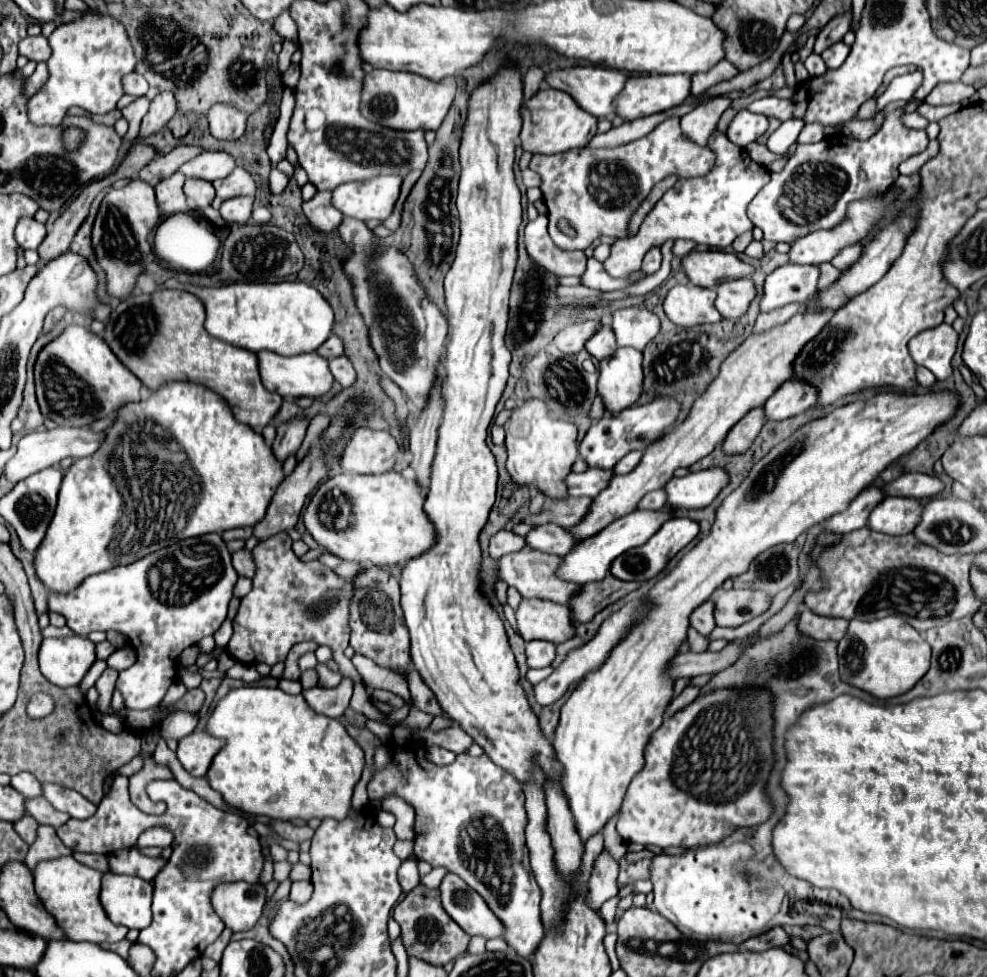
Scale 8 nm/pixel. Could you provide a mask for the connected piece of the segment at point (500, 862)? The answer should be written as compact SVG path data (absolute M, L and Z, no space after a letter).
M411 742L403 748L395 748L395 760L387 770L381 770L367 784L369 798L381 800L387 794L397 794L415 808L415 856L433 866L443 866L449 872L465 880L473 890L477 890L487 906L505 926L503 940L523 958L531 958L543 940L543 924L539 922L539 886L531 878L531 868L527 862L525 850L525 808L523 808L523 790L517 778L497 766L487 754L473 758L469 754L459 754L451 766L431 766L427 752L419 742Z

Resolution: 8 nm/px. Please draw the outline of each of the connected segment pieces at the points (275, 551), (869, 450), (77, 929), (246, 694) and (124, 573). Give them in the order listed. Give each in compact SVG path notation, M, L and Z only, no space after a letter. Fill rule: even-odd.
M287 532L275 534L259 542L253 548L253 560L257 566L253 576L253 590L245 598L241 598L239 612L233 618L233 636L227 644L227 652L243 664L265 662L273 666L277 662L283 662L291 646L297 642L313 640L319 646L329 646L341 674L349 676L355 684L351 708L371 718L375 710L367 706L367 686L351 660L343 654L343 650L349 646L351 632L351 628L347 626L347 602L351 600L351 582L335 576L333 570L323 566L319 560L303 564L293 554L291 538ZM299 596L303 598L301 604L297 602Z
M939 392L923 396L877 394L871 400L857 400L853 404L835 408L829 416L809 422L787 440L777 444L765 458L761 458L753 466L751 474L741 482L741 486L723 500L711 526L711 534L703 538L703 542L695 544L681 558L681 562L653 586L655 602L659 602L659 606L655 606L651 622L643 622L643 626L639 626L639 630L635 630L635 634L631 634L631 638L627 638L627 642L623 642L623 646L619 646L619 650L611 654L611 658L607 658L607 666L601 666L599 670L595 670L595 674L587 674L587 678L579 682L575 692L561 708L561 720L555 730L553 750L555 758L563 766L559 784L569 802L569 810L573 812L581 844L585 844L593 834L601 834L605 824L621 810L627 786L645 764L643 750L653 730L661 726L663 712L673 696L673 682L667 682L667 678L663 678L663 666L667 666L671 654L677 654L679 644L685 640L691 610L695 610L699 602L705 602L713 594L713 590L719 588L727 578L747 572L751 558L767 550L767 546L793 542L809 526L815 526L845 510L849 502L867 484L871 484L885 466L913 450L927 434L933 432L937 424L951 418L955 406L957 398L953 394Z
M63 856L57 860L39 862L33 876L35 876L37 896L41 898L47 912L55 916L55 920L65 930L69 940L103 944L103 942L119 942L125 938L127 928L113 924L107 918L107 914L99 902L101 876L103 876L99 870L77 862L73 856Z
M243 686L229 690L211 712L205 732L213 738L225 740L225 746L213 758L207 772L209 786L217 790L223 800L249 814L265 814L277 820L289 818L335 818L347 816L351 806L353 788L361 778L365 758L359 744L347 734L345 726L335 720L317 714L309 708L305 698L285 694L281 688L269 686Z
M205 534L205 536L201 536L201 538L191 538L189 542L181 542L181 544L175 544L175 546L169 546L169 548L163 548L163 550L157 550L157 552L153 552L153 554L149 554L149 556L145 556L145 558L133 562L133 564L127 564L127 566L111 568L111 570L107 570L107 572L93 574L93 576L85 578L85 580L83 580L75 590L71 590L71 592L65 592L65 594L51 592L49 598L47 598L47 604L49 604L49 610L51 610L51 612L63 614L63 616L67 618L69 628L71 628L75 634L79 634L79 636L89 636L89 632L93 632L93 630L103 630L103 632L115 630L115 632L119 632L119 634L123 634L123 636L129 638L129 642L135 646L137 661L131 668L119 672L119 680L117 680L117 686L115 686L115 688L121 692L121 696L123 696L123 700L125 700L125 708L129 708L129 710L151 710L151 708L159 706L159 702L163 700L167 688L177 680L177 656L179 656L187 646L193 646L193 644L197 644L201 638L205 638L205 636L209 636L209 634L215 634L217 628L221 626L221 622L225 620L225 616L227 616L227 606L229 606L229 600L231 600L231 596L233 596L233 586L235 586L235 582L237 582L237 572L235 572L233 566L231 566L231 554L229 554L225 542L221 540L219 534Z

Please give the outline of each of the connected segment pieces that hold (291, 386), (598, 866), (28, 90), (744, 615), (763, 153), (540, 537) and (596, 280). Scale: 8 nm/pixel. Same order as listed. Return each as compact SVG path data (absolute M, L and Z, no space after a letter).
M259 352L259 372L263 386L271 392L279 392L283 398L321 398L333 388L335 376L329 370L329 360L319 356L317 352L309 354L297 354L297 356L281 356L275 352Z
M603 852L595 860L595 874L591 874L589 890L585 896L585 904L591 910L599 910L605 900L613 898L619 892L617 874L619 874L619 862L615 862L607 852Z
M39 62L37 68L35 68L35 72L25 80L23 94L25 94L25 96L35 94L35 90L39 90L39 86L43 86L45 80L47 80L47 66L45 66L45 62Z
M719 588L717 600L715 600L715 622L717 626L739 626L759 614L763 614L769 608L767 594L759 594L759 590L723 590Z
M753 142L746 147L746 152L749 157L757 162L758 164L763 164L764 166L769 165L775 160L780 160L786 156L785 154L778 155L775 154L766 147L766 145L759 144L758 142Z
M553 524L531 528L529 534L525 536L525 542L529 548L555 554L555 556L567 554L567 550L571 550L571 546L577 544L577 542L571 542L571 534L567 534L565 528L559 528Z
M589 258L589 268L587 268L585 274L581 276L581 284L589 286L589 288L597 288L597 290L623 290L623 288L633 286L635 282L611 278L611 276L603 270L603 264L601 264L601 262L597 262L595 258Z

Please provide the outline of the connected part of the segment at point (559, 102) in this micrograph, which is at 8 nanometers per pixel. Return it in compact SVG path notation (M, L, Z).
M545 88L523 104L523 130L519 136L521 146L523 150L529 150L533 154L553 154L573 148L585 148L597 134L597 122L599 120L577 106L577 102L567 92Z

